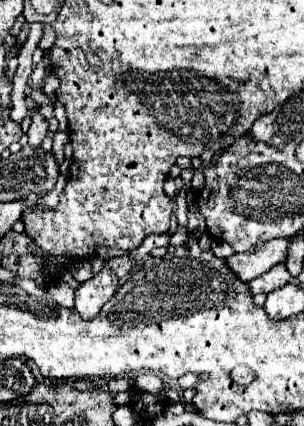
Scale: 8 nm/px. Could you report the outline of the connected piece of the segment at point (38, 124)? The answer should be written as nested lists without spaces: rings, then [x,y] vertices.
[[[36,113],[34,117],[32,117],[32,125],[30,125],[30,129],[28,129],[28,145],[30,147],[40,147],[40,143],[42,143],[42,139],[46,137],[46,133],[48,133],[48,123],[44,121],[44,117],[40,115],[40,113]]]

